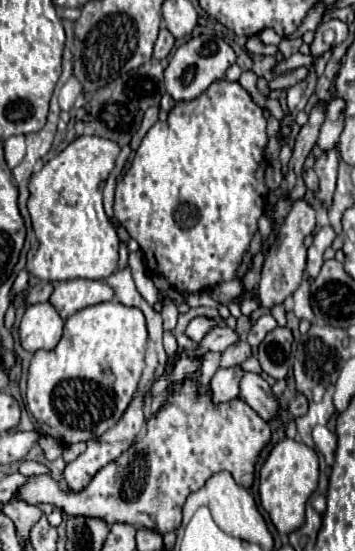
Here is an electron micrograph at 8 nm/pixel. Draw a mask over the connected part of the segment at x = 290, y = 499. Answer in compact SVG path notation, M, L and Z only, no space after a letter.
M282 439L268 455L260 469L260 501L264 511L270 515L276 531L288 535L304 525L304 509L308 497L318 485L318 455L314 449L294 439Z

